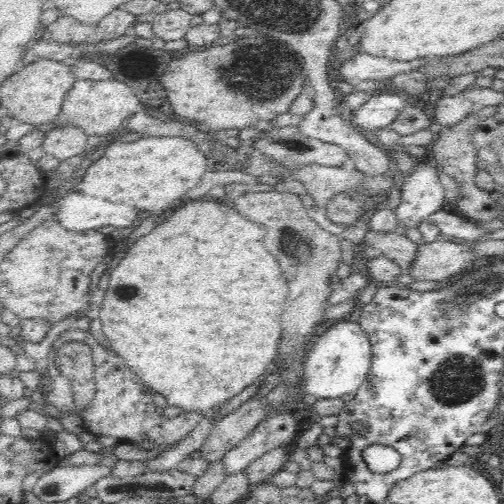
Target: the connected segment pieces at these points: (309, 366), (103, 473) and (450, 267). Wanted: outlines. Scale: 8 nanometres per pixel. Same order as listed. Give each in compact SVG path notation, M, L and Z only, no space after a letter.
M347 319L340 320L318 337L312 348L306 354L303 368L305 390L308 394L317 396L318 399L342 398L344 394L355 394L361 384L366 380L372 360L372 347L368 335L365 335L359 323Z
M98 464L58 465L37 480L33 493L42 502L66 502L94 486L98 479L106 478L111 470L109 466Z
M447 239L419 246L413 266L408 268L415 280L435 280L445 283L458 272L472 268L476 254L467 242Z

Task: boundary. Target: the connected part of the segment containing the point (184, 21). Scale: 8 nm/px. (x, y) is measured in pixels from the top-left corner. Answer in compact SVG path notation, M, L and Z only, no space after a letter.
M180 8L170 9L155 14L153 18L154 36L162 38L165 42L185 38L186 33L193 27L190 21L192 15Z

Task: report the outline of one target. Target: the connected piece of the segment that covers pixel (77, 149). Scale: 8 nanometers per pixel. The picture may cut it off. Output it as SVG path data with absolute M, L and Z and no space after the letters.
M72 125L64 128L56 127L48 131L43 141L45 154L52 154L61 161L72 156L90 153L94 142L80 127Z

